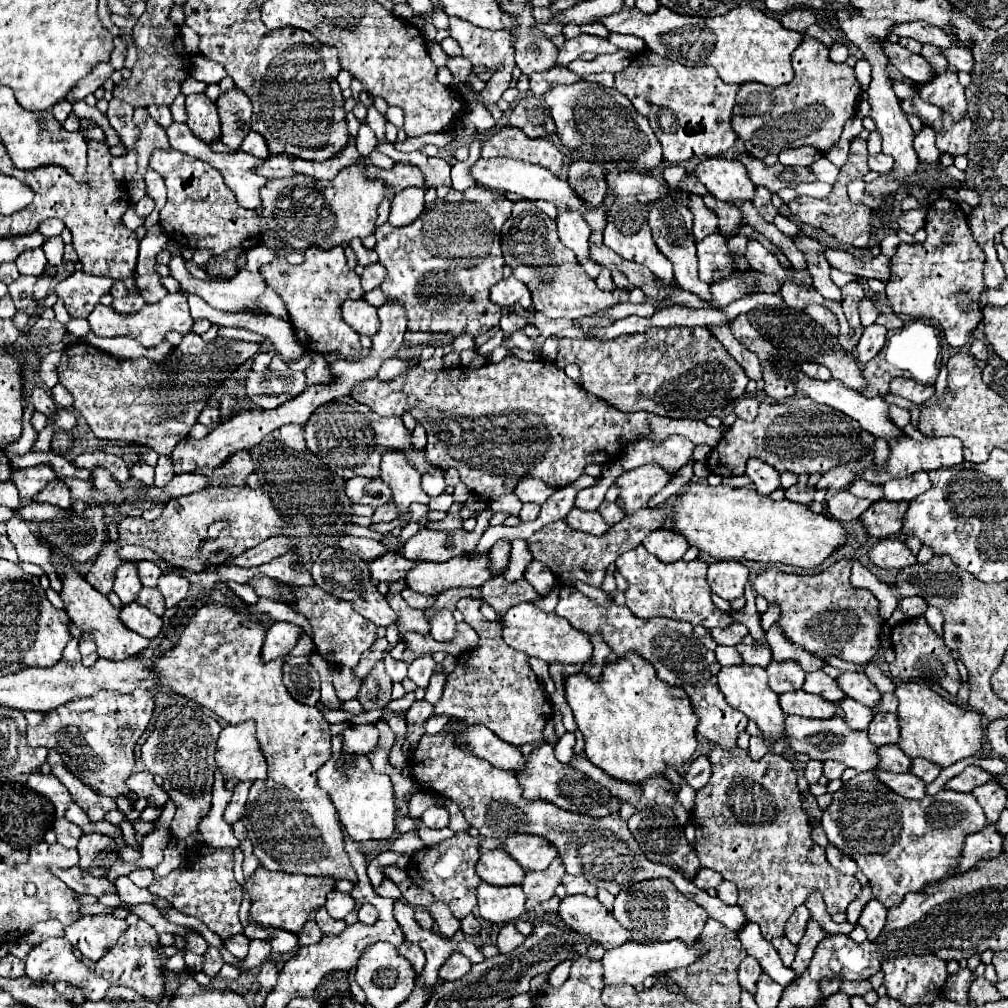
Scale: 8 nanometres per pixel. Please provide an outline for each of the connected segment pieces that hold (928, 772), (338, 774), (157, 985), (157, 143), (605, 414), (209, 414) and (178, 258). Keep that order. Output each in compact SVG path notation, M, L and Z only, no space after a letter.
M915 758L915 768L911 768L911 772L921 778L925 784L931 784L939 772L941 772L941 766L939 764L933 764L933 762L927 762L923 758Z
M345 752L333 754L323 768L317 772L319 786L331 796L341 822L345 824L349 836L357 842L361 840L383 840L391 838L395 830L395 794L387 774L377 774L371 768L367 756L351 756Z
M139 920L137 924L129 926L129 930L119 938L119 942L93 966L85 966L81 960L75 958L71 942L65 938L49 938L41 944L37 944L29 956L27 956L27 976L37 982L55 982L65 980L67 984L73 984L83 990L85 1000L103 1000L107 996L107 990L111 984L133 988L137 994L141 994L145 1000L151 1000L155 1004L161 1002L165 982L163 982L163 970L167 956L161 956L157 952L159 946L159 934L153 926L149 926L145 920Z
M137 106L135 114L133 114L133 122L137 124L137 128L141 130L139 142L135 144L135 150L139 154L139 176L143 178L147 166L149 166L149 156L153 150L157 148L169 148L169 140L165 130L147 114L147 108Z
M505 356L499 364L485 364L481 368L465 368L465 366L459 366L459 368L445 368L445 370L425 370L421 364L409 368L407 372L403 372L401 376L389 380L389 382L383 382L379 378L371 378L371 380L361 380L357 382L353 388L351 388L351 398L355 398L357 402L369 406L373 412L377 412L379 416L395 416L395 414L403 414L403 412L409 412L419 424L423 424L425 432L427 432L427 462L435 468L441 468L441 470L447 470L447 468L455 468L459 472L459 478L461 482L473 492L477 494L479 498L483 498L485 502L491 500L491 498L497 498L501 494L509 494L517 488L517 484L527 478L527 476L533 476L533 478L541 478L545 484L549 486L555 486L555 488L563 488L563 486L569 486L573 484L581 474L585 474L585 468L589 464L607 464L607 462L615 462L619 456L621 456L621 450L625 448L625 444L629 442L635 442L635 440L641 440L641 438L649 438L653 440L655 444L661 444L667 436L671 434L681 434L685 438L689 438L693 444L707 444L707 446L715 446L719 440L721 440L721 428L711 428L707 426L705 422L697 422L697 420L671 420L671 418L663 418L663 416L651 416L649 412L633 412L633 414L623 414L619 412L617 408L609 406L607 402L599 400L597 396L583 390L581 386L577 386L563 370L555 368L553 362L549 360L535 360L535 362L523 362L523 360L517 360L513 356Z
M207 406L207 408L201 412L201 416L199 416L199 422L201 422L203 426L211 426L211 424L219 422L219 410L217 410L217 408L211 408L211 406Z
M251 248L247 252L247 264L243 266L243 270L237 274L235 280L227 280L227 284L223 282L213 282L213 280L197 280L193 278L187 268L185 268L185 261L180 254L171 254L171 261L168 264L169 270L171 270L171 276L179 282L179 292L183 294L197 294L199 298L203 298L207 304L211 304L213 308L219 308L219 310L239 310L239 308L251 308L251 304L259 304L259 308L263 308L265 312L277 316L277 318L283 318L283 320L289 320L289 312L287 312L287 306L285 302L281 300L281 296L269 288L265 284L265 280L261 278L261 264L267 264L275 258L275 252L271 252L271 248Z

